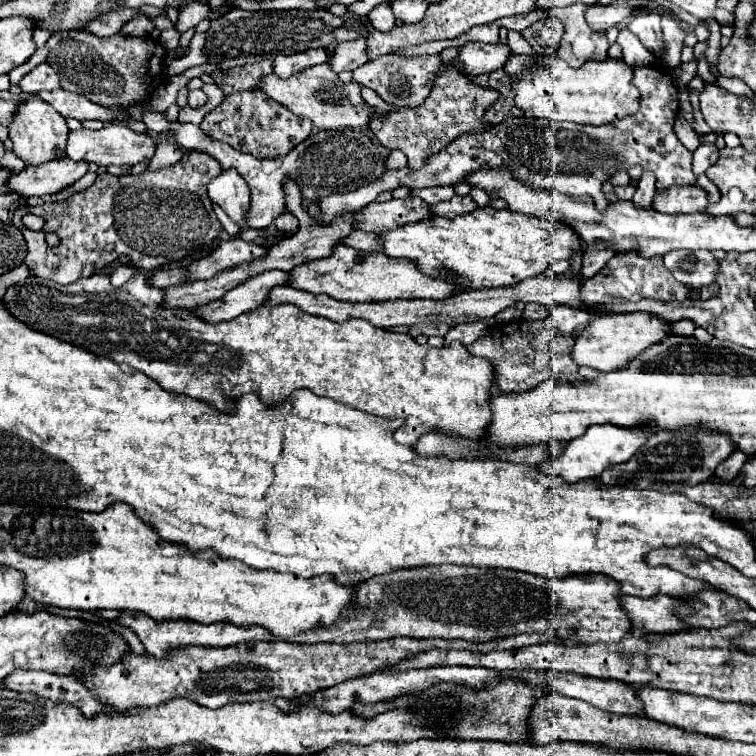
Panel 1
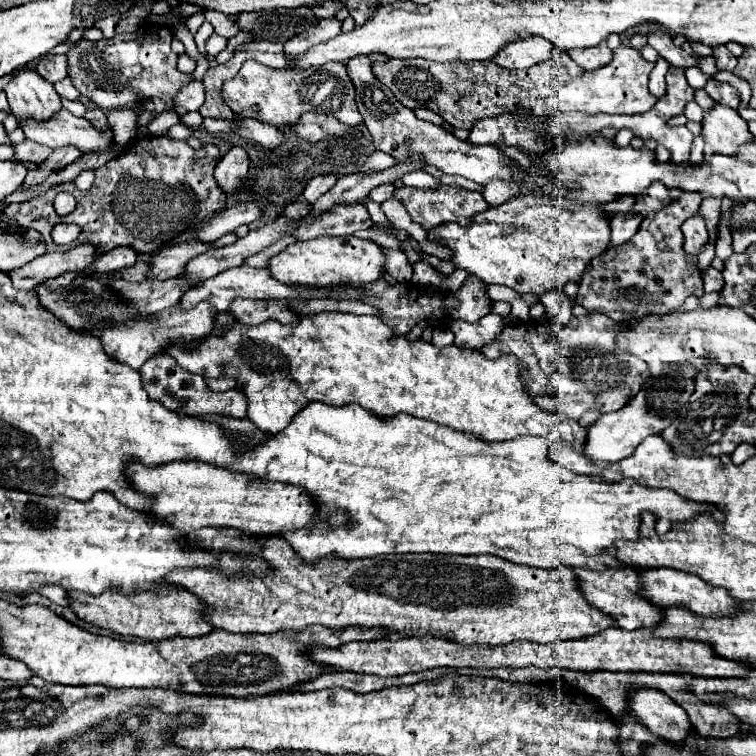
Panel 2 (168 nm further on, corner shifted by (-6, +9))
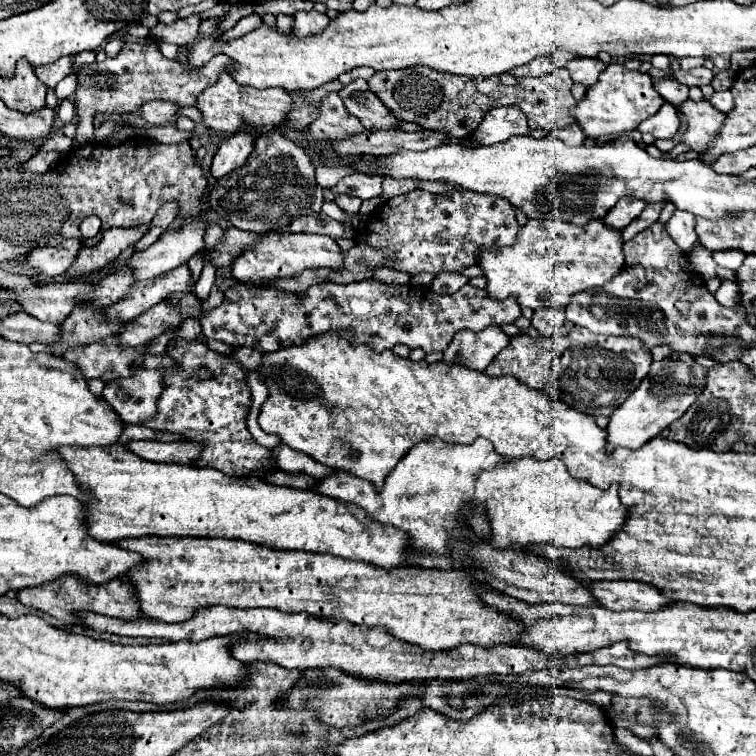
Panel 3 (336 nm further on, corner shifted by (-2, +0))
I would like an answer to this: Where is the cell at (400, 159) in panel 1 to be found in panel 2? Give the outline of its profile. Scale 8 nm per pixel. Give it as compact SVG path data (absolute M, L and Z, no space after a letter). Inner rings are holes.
M375 151L361 167L359 171L375 171L375 169L387 169L387 167L393 167L395 165L395 159L391 159L391 155L387 153L381 153L381 151Z

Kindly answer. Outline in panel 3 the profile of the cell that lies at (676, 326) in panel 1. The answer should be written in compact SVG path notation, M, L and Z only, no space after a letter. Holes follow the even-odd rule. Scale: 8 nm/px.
M721 280L721 286L719 290L715 292L715 300L723 306L735 306L739 300L739 290L737 290L737 284L733 280Z

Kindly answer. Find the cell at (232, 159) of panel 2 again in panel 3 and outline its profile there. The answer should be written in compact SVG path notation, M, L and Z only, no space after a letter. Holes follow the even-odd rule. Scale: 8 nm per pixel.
M237 132L235 136L231 136L229 140L225 140L215 158L213 158L213 166L211 166L211 174L213 176L225 176L233 170L237 170L239 166L243 166L249 158L253 150L253 140L249 134L245 132Z

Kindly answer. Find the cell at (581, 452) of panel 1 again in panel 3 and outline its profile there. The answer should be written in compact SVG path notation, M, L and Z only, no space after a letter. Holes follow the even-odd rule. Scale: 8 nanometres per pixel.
M687 354L671 356L665 362L653 362L649 376L637 386L637 390L611 414L607 426L607 450L617 448L641 448L651 438L659 436L667 426L679 420L687 408L697 400L705 386L705 370L693 362Z

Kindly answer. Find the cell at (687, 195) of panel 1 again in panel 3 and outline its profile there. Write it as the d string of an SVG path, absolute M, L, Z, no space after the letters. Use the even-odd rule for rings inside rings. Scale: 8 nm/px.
M621 198L617 202L617 206L611 208L609 214L603 218L603 222L611 228L621 230L627 224L631 224L643 212L645 206L647 206L647 202L643 202L641 198Z

